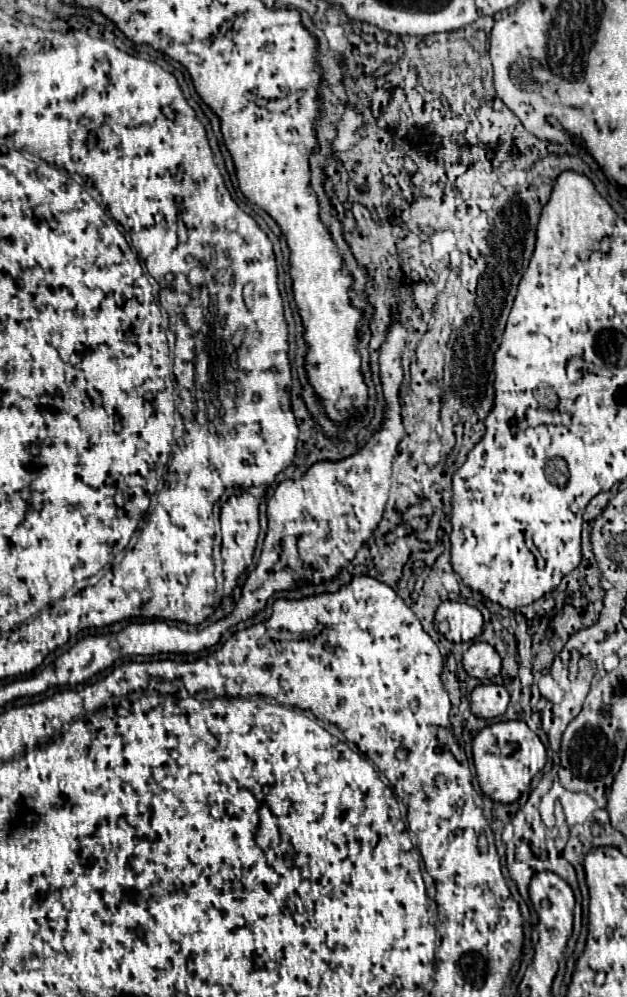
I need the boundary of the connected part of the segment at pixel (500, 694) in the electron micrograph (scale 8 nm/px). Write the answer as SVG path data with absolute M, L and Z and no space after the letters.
M477 685L471 693L471 711L477 717L493 719L505 713L509 705L509 693L503 685Z

